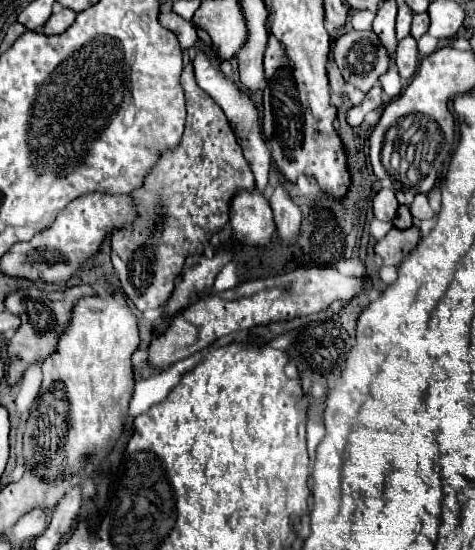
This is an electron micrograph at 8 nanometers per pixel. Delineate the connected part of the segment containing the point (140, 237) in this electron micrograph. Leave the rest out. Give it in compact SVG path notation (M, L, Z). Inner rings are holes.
M187 63L187 65L183 67L181 85L183 85L185 97L187 97L187 121L185 121L185 131L183 131L181 143L179 143L175 149L163 151L163 153L159 155L159 161L157 161L157 163L151 167L151 171L145 175L143 185L131 193L131 197L133 197L133 201L135 201L135 209L137 209L137 219L135 219L133 223L123 225L121 229L113 229L113 233L111 233L111 261L113 261L113 269L115 269L115 273L117 273L119 281L121 281L121 289L125 291L125 295L133 301L133 305L135 305L137 311L141 311L141 313L143 313L145 309L157 309L157 307L165 305L165 301L171 297L171 293L173 293L173 289L175 289L175 277L181 273L181 269L183 269L183 265L185 265L185 259L187 259L189 255L193 255L193 253L203 253L203 241L209 241L209 239L229 221L229 203L231 203L235 191L237 191L237 189L253 189L253 187L255 187L251 167L249 167L249 163L245 161L245 157L243 157L243 153L241 153L241 147L237 145L237 139L235 139L235 135L233 135L233 129L231 129L227 117L221 113L221 107L197 85L195 75L193 75L193 65L191 65L191 63Z

